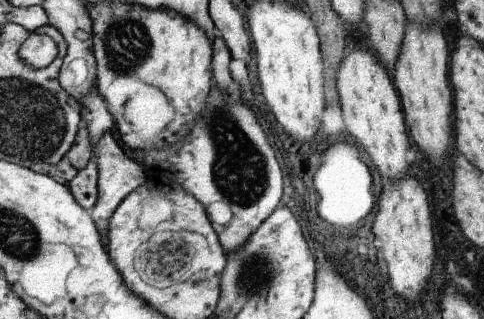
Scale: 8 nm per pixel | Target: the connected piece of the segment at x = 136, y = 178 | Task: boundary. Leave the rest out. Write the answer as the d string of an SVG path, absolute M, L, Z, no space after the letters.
M110 132L105 133L97 141L94 153L97 155L96 161L99 168L98 201L95 207L90 210L90 213L96 221L99 232L105 233L106 237L112 214L117 210L122 200L139 185L142 185L148 177L145 174L143 165L137 163L134 159L128 158Z

